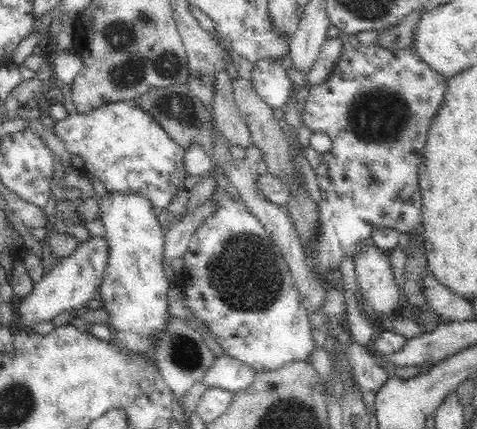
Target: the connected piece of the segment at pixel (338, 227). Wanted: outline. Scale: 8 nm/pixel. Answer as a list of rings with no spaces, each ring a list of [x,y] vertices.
[[[341,33],[340,39],[344,46],[342,58],[338,60],[327,80],[307,86],[310,94],[306,96],[300,115],[306,129],[310,129],[312,133],[326,133],[333,142],[331,149],[323,154],[312,148],[302,150],[304,158],[316,175],[322,196],[316,204],[318,214],[312,238],[308,238],[303,248],[310,271],[324,285],[327,274],[339,270],[344,258],[354,254],[379,228],[390,227],[399,233],[420,235],[423,238],[423,197],[419,186],[418,166],[423,159],[430,124],[438,114],[448,89],[447,79],[419,60],[414,50],[387,50],[376,42],[366,46],[356,41],[356,35],[344,33]]]

